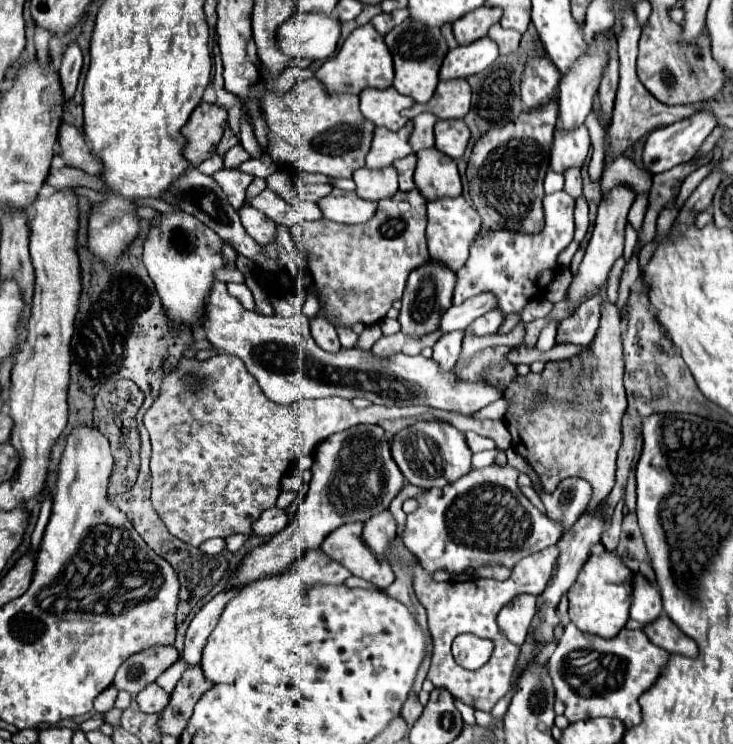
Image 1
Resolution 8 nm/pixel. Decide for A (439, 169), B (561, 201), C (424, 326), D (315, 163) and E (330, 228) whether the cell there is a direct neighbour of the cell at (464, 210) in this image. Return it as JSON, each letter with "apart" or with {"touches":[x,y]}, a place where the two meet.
{"A":{"touches":[446,196]},"B":{"touches":[468,252]},"C":{"touches":[444,263]},"D":"apart","E":{"touches":[425,229]}}

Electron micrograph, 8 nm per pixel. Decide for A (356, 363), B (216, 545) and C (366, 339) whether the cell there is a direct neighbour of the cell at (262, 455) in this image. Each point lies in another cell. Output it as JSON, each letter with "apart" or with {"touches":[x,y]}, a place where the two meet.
{"A":{"touches":[267,396]},"B":{"touches":[212,538]},"C":"apart"}

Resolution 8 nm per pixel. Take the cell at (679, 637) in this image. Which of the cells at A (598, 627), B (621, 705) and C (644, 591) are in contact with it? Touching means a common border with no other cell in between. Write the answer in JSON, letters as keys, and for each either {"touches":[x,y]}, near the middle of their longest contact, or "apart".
{"A":"apart","B":{"touches":[654,643]},"C":{"touches":[654,621]}}

